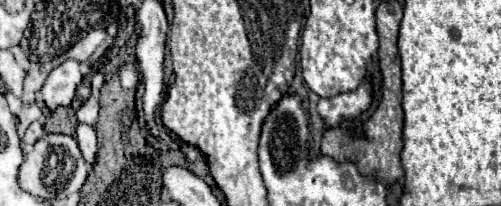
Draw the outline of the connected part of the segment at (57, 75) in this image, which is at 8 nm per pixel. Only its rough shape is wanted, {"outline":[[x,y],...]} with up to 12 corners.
{"outline":[[68,59],[42,85],[48,109],[70,105],[82,73]]}

